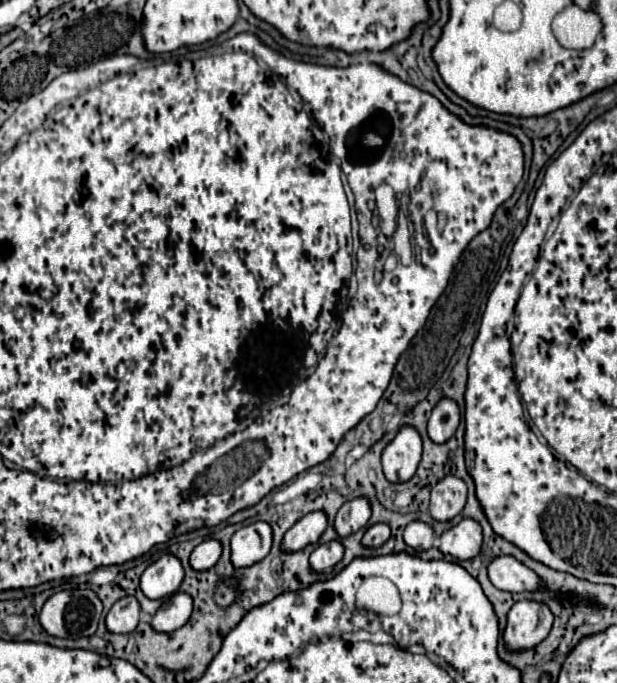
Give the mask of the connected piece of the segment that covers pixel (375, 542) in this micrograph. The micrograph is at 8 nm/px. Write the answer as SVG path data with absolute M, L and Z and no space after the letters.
M375 523L375 525L371 525L371 527L365 531L363 543L365 543L367 547L379 547L379 545L383 545L383 543L389 539L389 535L391 535L389 525L385 525L385 523Z

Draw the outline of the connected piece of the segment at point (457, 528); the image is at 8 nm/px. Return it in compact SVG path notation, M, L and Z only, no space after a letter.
M465 517L439 537L439 551L449 553L455 559L463 561L463 559L471 559L479 553L481 541L483 541L481 525L477 521Z

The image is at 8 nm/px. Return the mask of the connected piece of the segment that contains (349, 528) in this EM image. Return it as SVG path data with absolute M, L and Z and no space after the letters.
M355 497L339 509L339 513L335 517L335 529L337 529L339 537L347 537L347 535L359 531L361 527L365 527L369 517L371 517L369 499L367 497Z

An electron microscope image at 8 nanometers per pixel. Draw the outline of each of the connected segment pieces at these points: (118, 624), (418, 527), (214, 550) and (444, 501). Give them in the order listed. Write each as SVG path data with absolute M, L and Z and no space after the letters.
M127 595L127 597L119 599L107 613L107 619L105 619L107 629L111 633L131 633L139 623L139 613L141 613L139 601L131 595Z
M411 521L405 527L405 543L417 551L431 549L435 545L435 531L423 521Z
M205 539L193 549L189 563L197 571L205 571L211 569L219 557L221 557L221 543L217 539Z
M447 475L431 489L429 513L437 521L451 521L461 513L467 499L467 485L453 475Z

